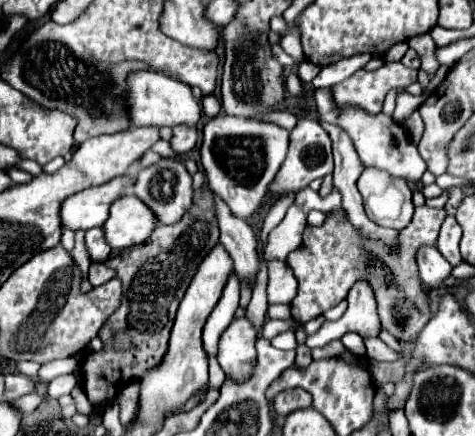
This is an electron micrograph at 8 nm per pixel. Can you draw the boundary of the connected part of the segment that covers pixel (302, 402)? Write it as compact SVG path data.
M286 389L274 397L274 411L280 419L290 415L290 411L306 409L312 405L312 395L306 389Z

